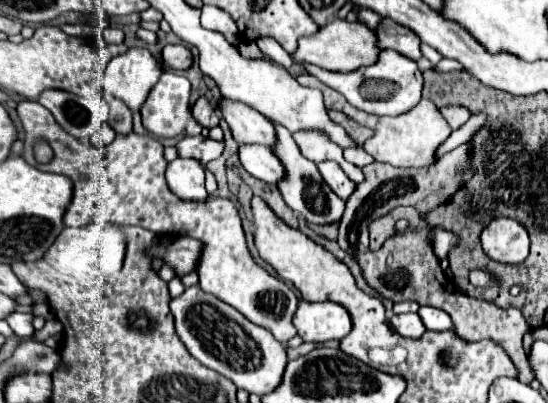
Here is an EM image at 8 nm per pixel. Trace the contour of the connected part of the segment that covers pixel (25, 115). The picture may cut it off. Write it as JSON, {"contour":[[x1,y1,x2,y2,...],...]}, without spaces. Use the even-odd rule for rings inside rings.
{"contour":[[22,100,18,116,26,130,22,158,38,170,64,174,74,182,74,196,64,214,66,226,86,226,94,220,102,220,116,224,138,224,152,230,154,234,178,236,180,232,182,236,198,238,204,242,202,258,196,268,200,276,200,288,234,306,250,322,270,330,278,342,286,344,292,336,296,336,292,314,296,310,298,298,280,278,270,276,252,260,250,252,246,250,238,208,230,200,214,196,210,196,208,202,176,198,172,190,168,190,164,176,168,166,164,158,164,146,154,136,140,136,136,132,116,134,112,144,106,148,96,148,90,142,72,138,62,126,54,122,52,114,34,100],[38,140,46,140,54,150,54,158,48,164,40,164,34,158,34,144]]}

